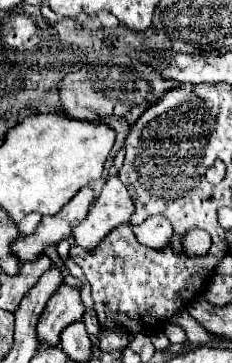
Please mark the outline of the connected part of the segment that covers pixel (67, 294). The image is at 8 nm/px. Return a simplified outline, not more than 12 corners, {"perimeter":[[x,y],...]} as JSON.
{"perimeter":[[63,284],[47,302],[39,346],[59,346],[59,334],[81,320],[81,290]]}

